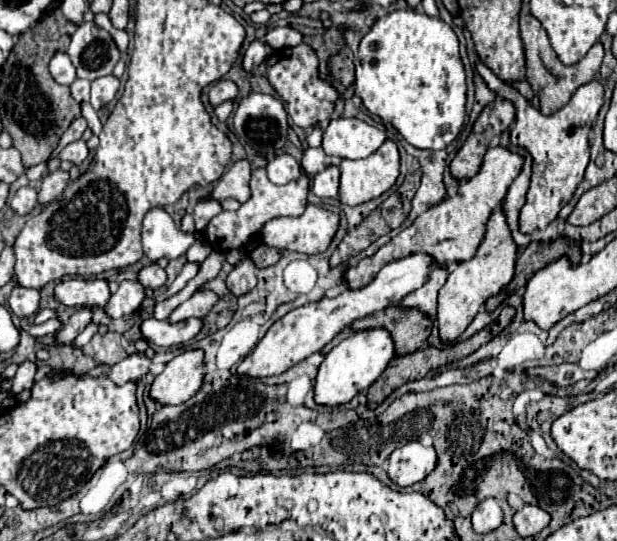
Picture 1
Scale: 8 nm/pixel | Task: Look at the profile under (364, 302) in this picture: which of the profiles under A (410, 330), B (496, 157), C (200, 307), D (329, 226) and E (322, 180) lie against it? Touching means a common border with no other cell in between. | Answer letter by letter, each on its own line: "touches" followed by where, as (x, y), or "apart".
A: touches (373, 312)
B: touches (391, 262)
C: apart
D: apart
E: apart

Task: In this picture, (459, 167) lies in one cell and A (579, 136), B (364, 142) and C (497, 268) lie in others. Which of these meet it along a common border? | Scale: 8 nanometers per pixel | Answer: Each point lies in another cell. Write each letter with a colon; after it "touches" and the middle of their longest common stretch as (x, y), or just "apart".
A: touches (514, 109)
B: apart
C: apart

